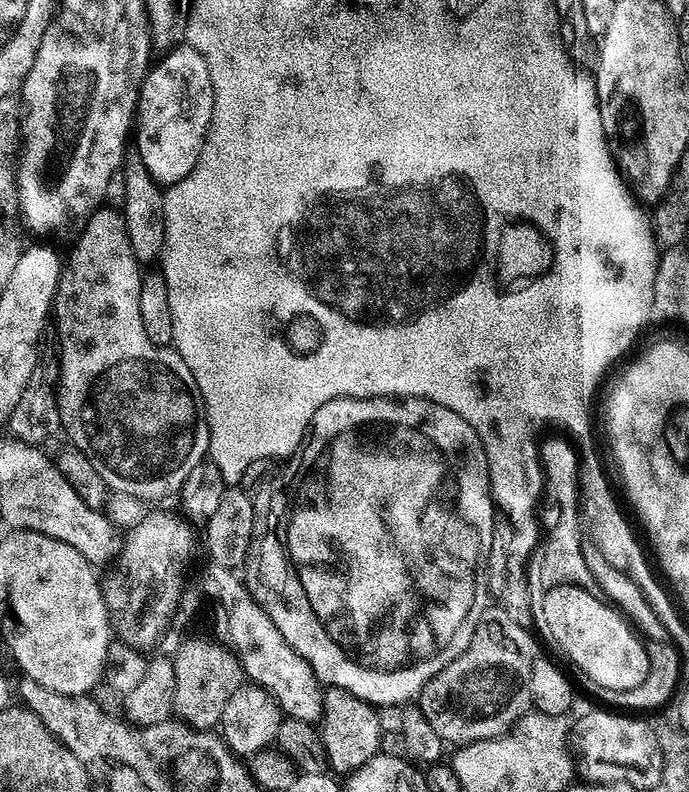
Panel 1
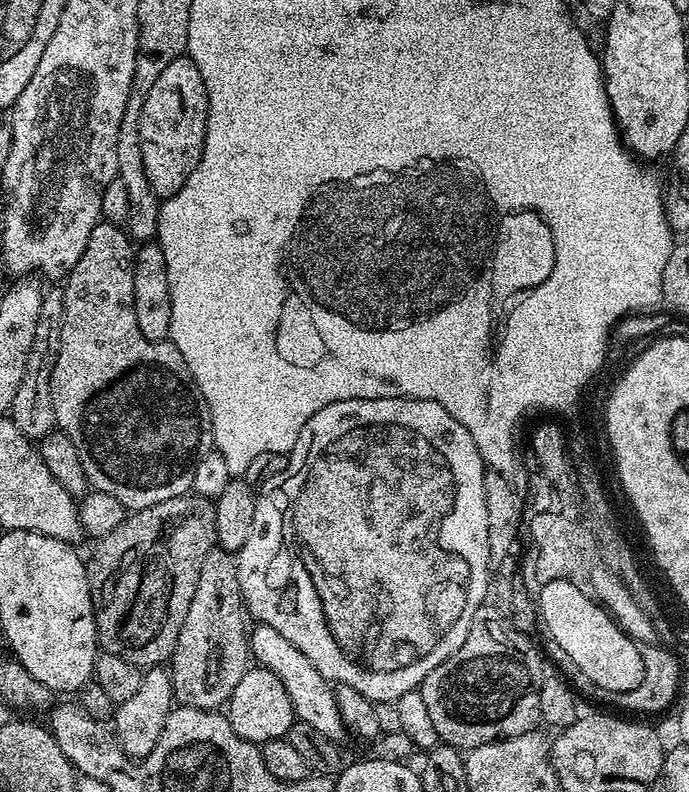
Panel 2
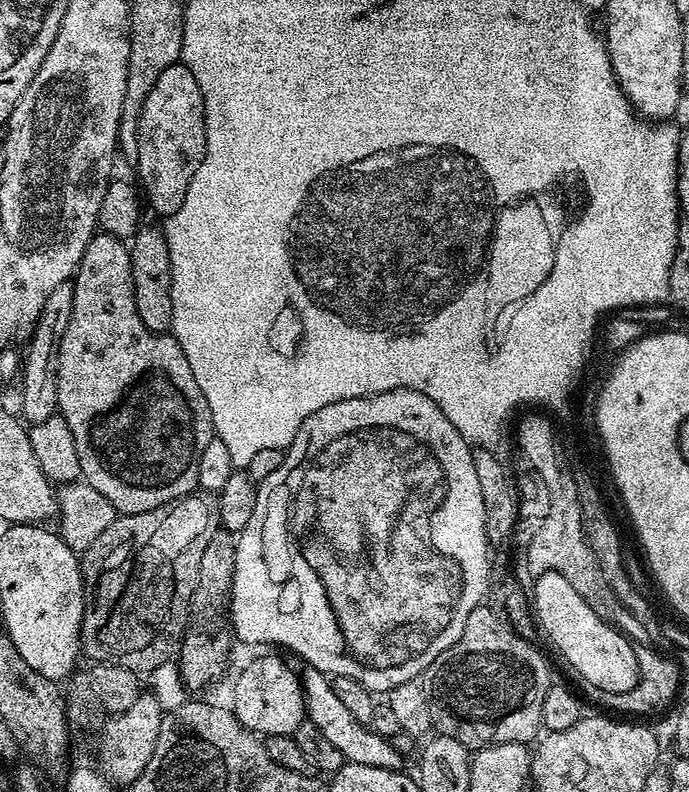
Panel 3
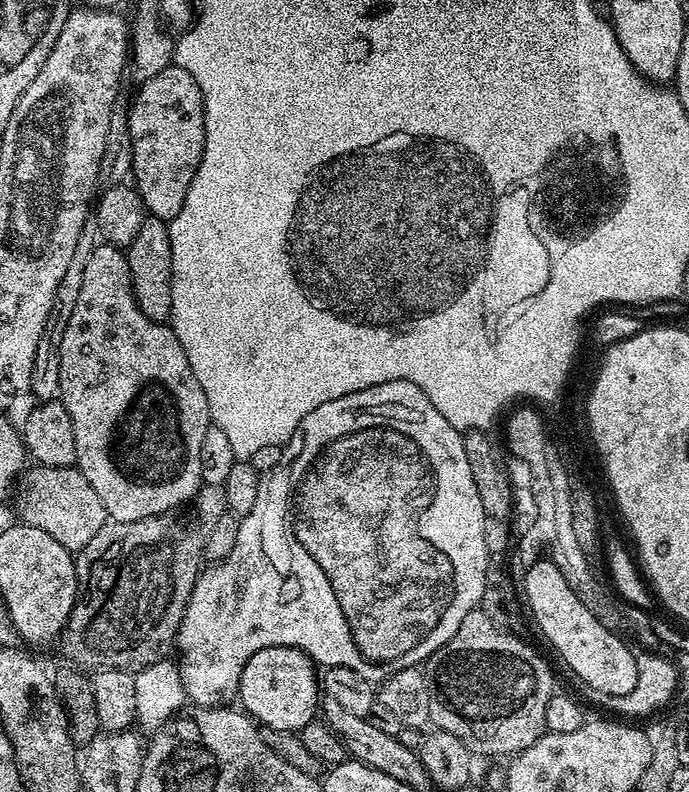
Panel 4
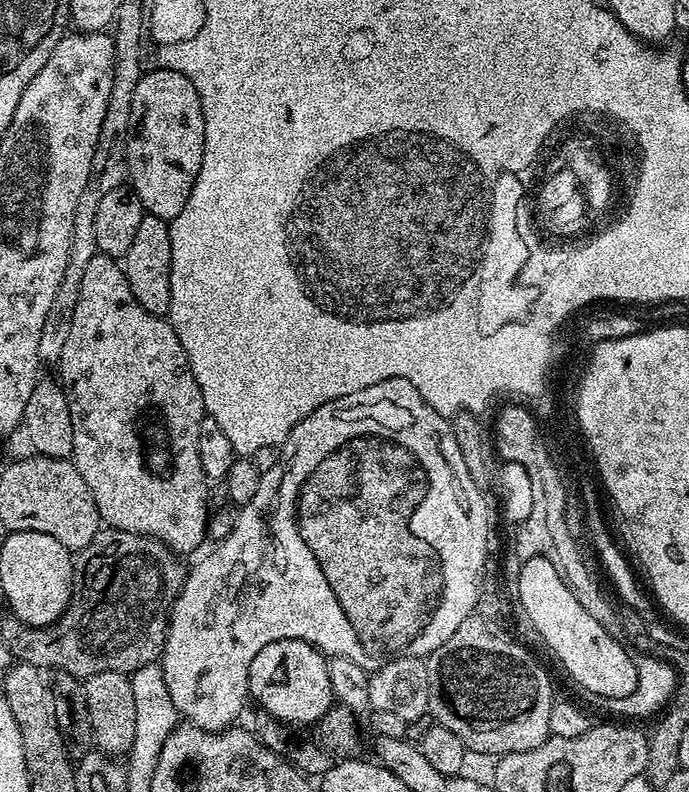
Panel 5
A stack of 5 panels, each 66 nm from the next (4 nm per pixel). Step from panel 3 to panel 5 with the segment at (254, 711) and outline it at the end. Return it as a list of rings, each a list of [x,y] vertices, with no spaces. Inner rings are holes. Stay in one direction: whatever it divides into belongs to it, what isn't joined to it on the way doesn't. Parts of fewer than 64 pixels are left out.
[[[279,640],[270,642],[254,654],[254,662],[250,662],[250,678],[248,679],[248,694],[253,701],[260,703],[259,707],[289,726],[315,725],[330,710],[334,703],[328,662],[323,652],[305,640]]]

